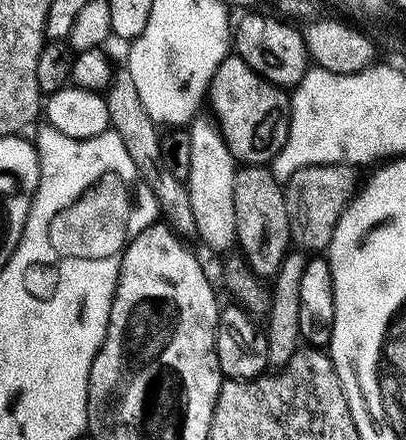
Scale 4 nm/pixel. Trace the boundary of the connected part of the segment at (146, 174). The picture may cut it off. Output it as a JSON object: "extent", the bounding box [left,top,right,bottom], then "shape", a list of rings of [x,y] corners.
{"extent":[105,67,197,239],"shape":[[[119,67],[114,70],[113,79],[109,83],[109,88],[105,92],[109,124],[112,127],[123,145],[127,148],[127,153],[131,156],[131,161],[135,162],[137,172],[141,175],[141,179],[148,185],[152,191],[152,195],[156,197],[158,212],[166,223],[173,228],[182,238],[191,239],[197,235],[195,217],[191,212],[191,201],[188,186],[179,178],[172,176],[162,164],[161,140],[160,132],[157,131],[158,124],[156,120],[150,117],[148,106],[141,98],[141,90],[135,85],[134,75],[131,74],[127,67]]]}

